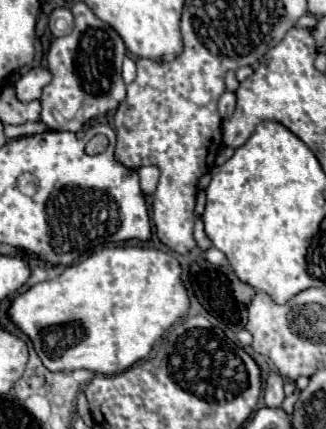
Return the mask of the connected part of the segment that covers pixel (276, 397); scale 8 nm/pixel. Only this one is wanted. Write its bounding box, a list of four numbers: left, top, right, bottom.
[263,373,285,407]

